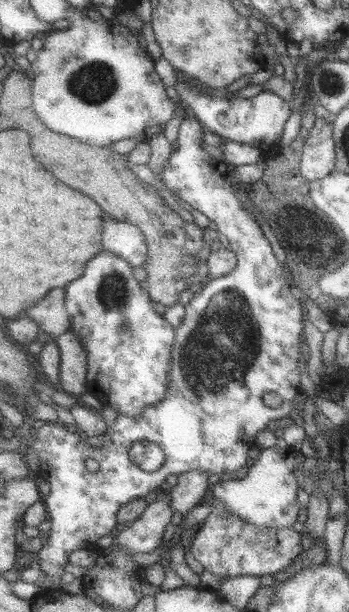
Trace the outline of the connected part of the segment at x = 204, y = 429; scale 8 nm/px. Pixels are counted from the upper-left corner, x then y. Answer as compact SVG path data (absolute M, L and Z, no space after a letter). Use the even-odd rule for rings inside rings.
M196 116L192 119L186 117L182 120L176 137L177 141L181 144L176 151L173 151L171 158L167 161L165 169L163 169L163 173L161 173L160 181L162 181L162 184L167 190L187 202L192 208L202 212L211 221L214 221L218 226L218 231L228 238L230 248L237 253L238 264L231 273L217 278L216 280L207 281L203 286L194 289L193 299L186 305L187 316L185 316L183 324L177 328L177 342L175 342L173 353L174 363L173 368L171 368L170 387L169 390L167 390L167 396L165 396L163 400L157 404L147 406L146 411L143 412L143 416L137 416L137 418L135 418L135 416L118 414L113 424L107 428L107 431L99 436L88 436L88 438L83 439L83 437L79 435L78 430L72 433L63 423L59 422L45 423L43 427L34 432L34 437L29 443L40 457L41 468L39 474L51 485L51 491L49 496L46 498L45 505L52 524L52 528L46 534L48 542L47 547L42 547L41 549L36 550L35 553L40 560L39 564L41 571L49 575L52 580L61 578L63 574L62 568L67 565L69 555L71 555L73 551L77 551L77 549L96 550L97 541L99 541L101 537L113 537L115 535L114 525L118 523L119 511L131 501L136 501L142 498L144 499L147 497L148 493L155 491L161 492L167 478L169 478L169 475L180 476L185 472L201 470L203 472L209 472L210 474L229 477L234 471L237 471L237 469L249 466L251 463L251 460L249 459L249 451L251 451L251 448L257 444L259 433L270 427L272 424L275 424L277 420L287 417L293 409L293 401L295 401L295 397L302 392L300 373L304 368L302 361L302 345L304 342L301 341L301 333L304 333L304 325L306 321L306 311L303 305L303 298L300 293L297 293L289 286L287 272L283 267L282 262L277 261L277 257L275 257L275 253L273 253L273 247L271 247L269 239L263 235L263 229L259 227L259 223L257 223L255 217L249 212L249 209L247 209L247 207L239 201L239 197L235 195L235 187L233 187L233 169L231 169L230 165L225 161L215 159L211 153L207 153L207 151L203 149L204 144L201 141L201 133L203 131L200 131L199 126L203 125L201 125ZM271 391L279 394L282 399L282 404L278 408L271 408L267 403L265 403L265 401L263 401L263 397L265 397L267 393L271 393ZM142 440L156 443L164 451L165 461L158 470L146 471L145 469L138 467L137 463L131 461L132 458L131 455L129 455L131 445L133 445L135 441ZM88 460L96 460L99 463L100 467L96 472L91 472L87 469L87 463L85 463L85 461Z

